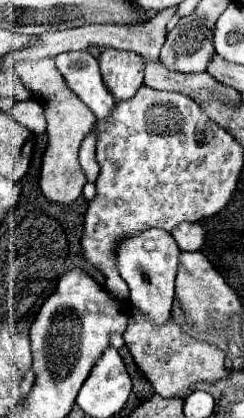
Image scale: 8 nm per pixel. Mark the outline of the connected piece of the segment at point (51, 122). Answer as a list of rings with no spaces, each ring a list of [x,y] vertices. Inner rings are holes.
[[[45,58],[39,62],[21,62],[17,64],[17,76],[25,84],[25,88],[33,94],[33,98],[41,102],[47,118],[49,146],[45,150],[41,164],[41,176],[39,176],[41,192],[51,202],[71,204],[81,196],[83,186],[87,184],[87,178],[77,160],[77,150],[81,140],[93,130],[97,118],[93,120],[93,112],[65,86],[65,80],[55,68],[53,58]]]

